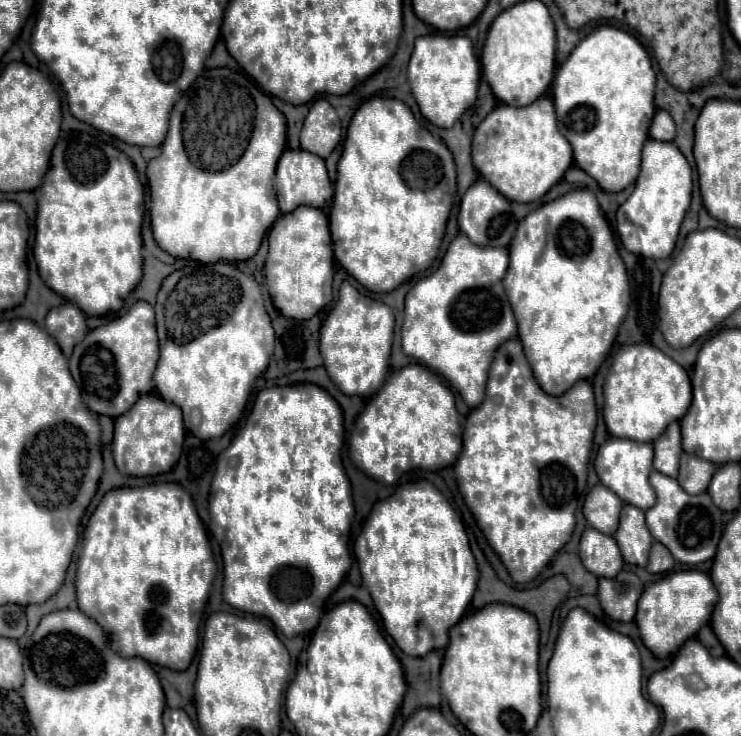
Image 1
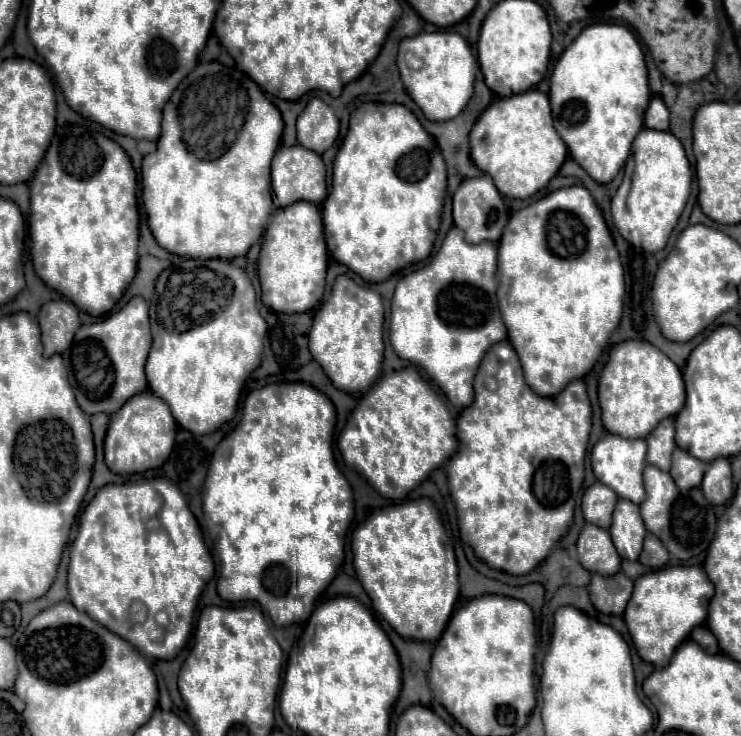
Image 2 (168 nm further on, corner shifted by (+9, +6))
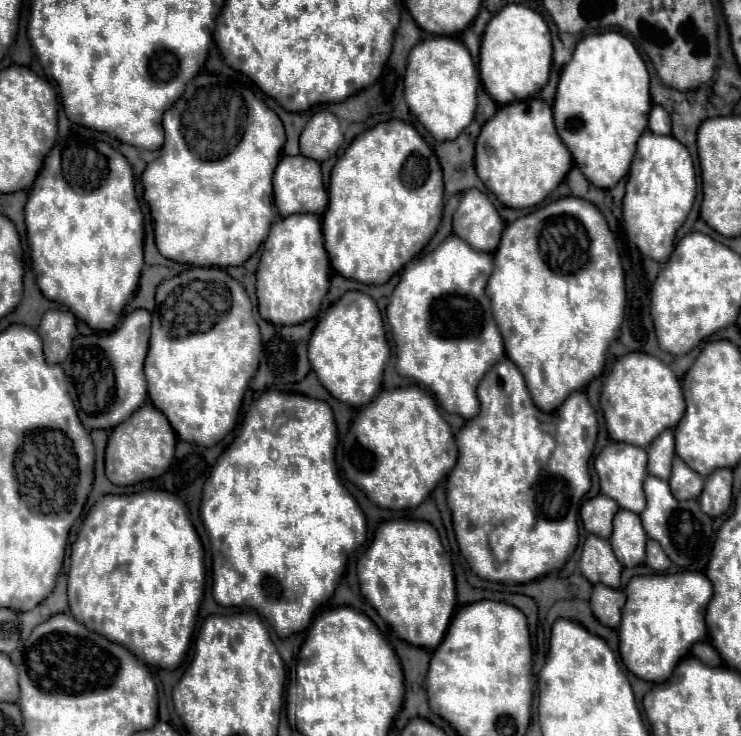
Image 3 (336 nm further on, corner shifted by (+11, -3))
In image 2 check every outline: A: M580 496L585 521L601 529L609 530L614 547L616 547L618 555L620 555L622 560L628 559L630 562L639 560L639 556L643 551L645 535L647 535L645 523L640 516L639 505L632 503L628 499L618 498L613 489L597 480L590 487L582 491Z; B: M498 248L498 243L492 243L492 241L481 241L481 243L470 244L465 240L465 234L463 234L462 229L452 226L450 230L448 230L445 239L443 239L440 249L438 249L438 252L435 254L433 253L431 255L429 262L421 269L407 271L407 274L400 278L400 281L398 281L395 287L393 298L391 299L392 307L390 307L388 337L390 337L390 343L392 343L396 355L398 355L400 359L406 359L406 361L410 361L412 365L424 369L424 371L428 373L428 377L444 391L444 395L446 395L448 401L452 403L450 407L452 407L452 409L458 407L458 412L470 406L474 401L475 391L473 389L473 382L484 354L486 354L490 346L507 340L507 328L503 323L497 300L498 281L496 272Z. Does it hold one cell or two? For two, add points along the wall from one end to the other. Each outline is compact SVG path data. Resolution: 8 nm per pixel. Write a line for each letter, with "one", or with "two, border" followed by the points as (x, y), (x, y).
A: two, border (619, 498), (612, 511), (609, 529)
B: one

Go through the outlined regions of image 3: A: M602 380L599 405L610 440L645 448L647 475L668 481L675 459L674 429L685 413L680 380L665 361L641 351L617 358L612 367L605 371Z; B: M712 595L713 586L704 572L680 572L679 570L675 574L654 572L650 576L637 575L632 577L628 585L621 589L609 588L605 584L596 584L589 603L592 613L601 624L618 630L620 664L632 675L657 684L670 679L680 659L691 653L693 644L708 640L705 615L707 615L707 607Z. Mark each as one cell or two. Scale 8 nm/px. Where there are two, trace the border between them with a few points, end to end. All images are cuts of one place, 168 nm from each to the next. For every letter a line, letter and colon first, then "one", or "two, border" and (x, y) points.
A: two, border (673, 430), (671, 428), (664, 429), (646, 449)
B: two, border (623, 588), (625, 600), (621, 610), (621, 620), (618, 629)

